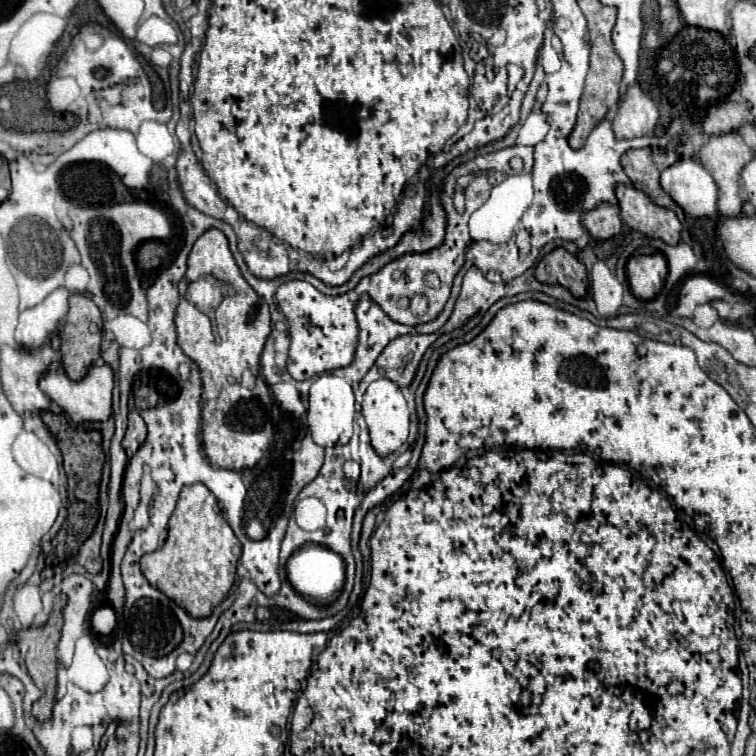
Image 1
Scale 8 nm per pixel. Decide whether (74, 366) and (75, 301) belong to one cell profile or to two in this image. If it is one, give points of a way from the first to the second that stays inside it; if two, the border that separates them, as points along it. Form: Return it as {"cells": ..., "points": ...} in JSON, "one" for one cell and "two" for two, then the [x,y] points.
{"cells":"one","points":[[77,334]]}

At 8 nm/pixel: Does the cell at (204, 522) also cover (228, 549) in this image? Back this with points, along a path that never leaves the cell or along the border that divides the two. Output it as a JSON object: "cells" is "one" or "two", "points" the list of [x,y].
{"cells":"one","points":[[206,543],[224,551]]}

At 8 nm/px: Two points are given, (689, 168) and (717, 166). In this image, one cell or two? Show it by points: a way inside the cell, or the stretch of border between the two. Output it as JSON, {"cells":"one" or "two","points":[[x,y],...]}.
{"cells":"two","points":[[696,157],[699,158],[703,167],[709,171],[717,184],[717,215]]}

